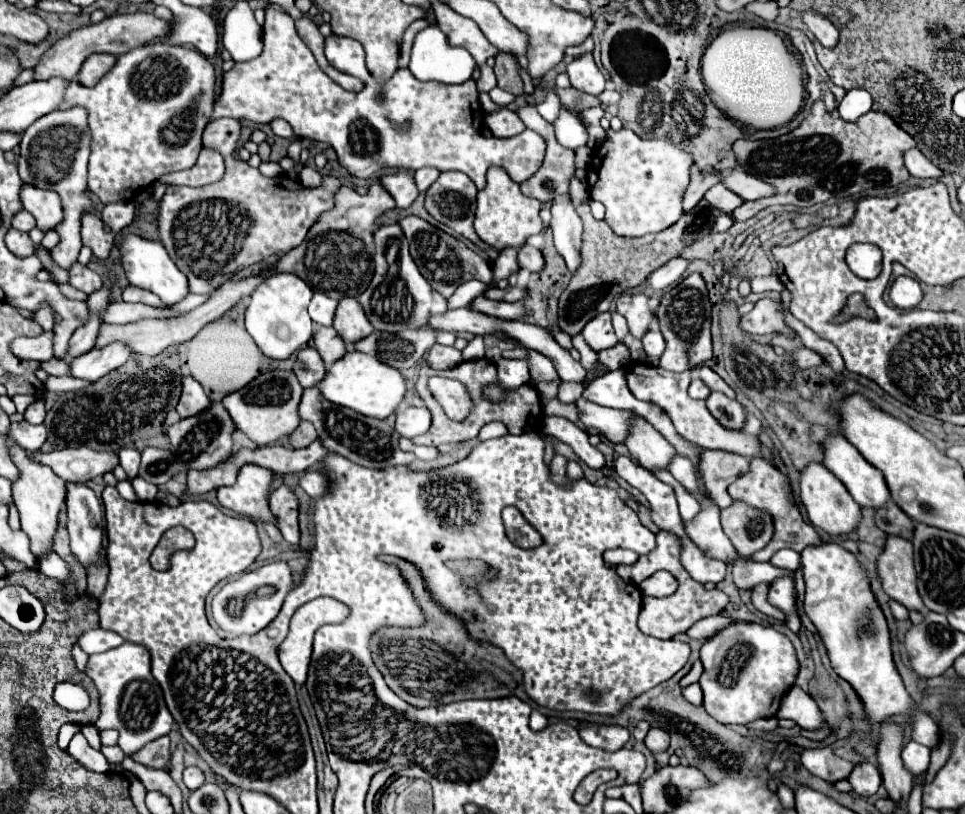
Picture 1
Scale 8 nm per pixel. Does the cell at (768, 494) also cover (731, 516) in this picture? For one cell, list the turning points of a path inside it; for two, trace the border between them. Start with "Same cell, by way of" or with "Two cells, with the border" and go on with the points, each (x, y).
Two cells, with the border (733, 500), (742, 500), (748, 503), (748, 505), (766, 510), (774, 518), (775, 533), (769, 545), (766, 545), (765, 549), (751, 556)

